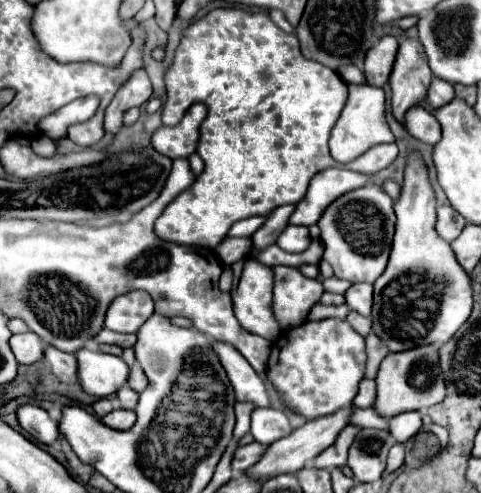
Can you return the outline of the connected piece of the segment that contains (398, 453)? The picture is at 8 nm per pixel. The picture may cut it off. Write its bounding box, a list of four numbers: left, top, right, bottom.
[385,444,403,474]

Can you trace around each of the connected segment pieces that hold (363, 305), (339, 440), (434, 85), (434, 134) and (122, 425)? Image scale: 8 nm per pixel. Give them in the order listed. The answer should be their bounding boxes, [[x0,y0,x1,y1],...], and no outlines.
[[345,284,373,316],[313,426,359,470],[427,78,455,108],[403,106,441,144],[101,410,137,430]]

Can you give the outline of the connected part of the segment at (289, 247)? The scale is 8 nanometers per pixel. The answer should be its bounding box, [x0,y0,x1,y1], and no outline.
[277,226,309,252]

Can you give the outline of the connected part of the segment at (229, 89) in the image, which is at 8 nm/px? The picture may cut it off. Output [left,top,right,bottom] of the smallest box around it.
[155,8,399,248]

